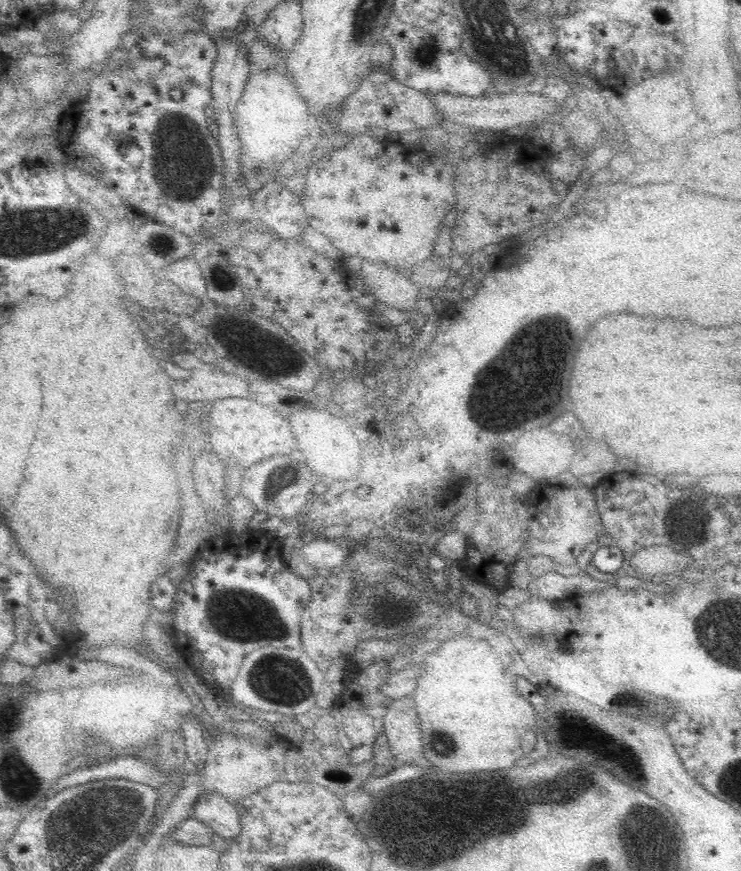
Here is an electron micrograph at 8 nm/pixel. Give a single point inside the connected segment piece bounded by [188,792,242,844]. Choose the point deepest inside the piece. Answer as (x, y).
(214, 810)

